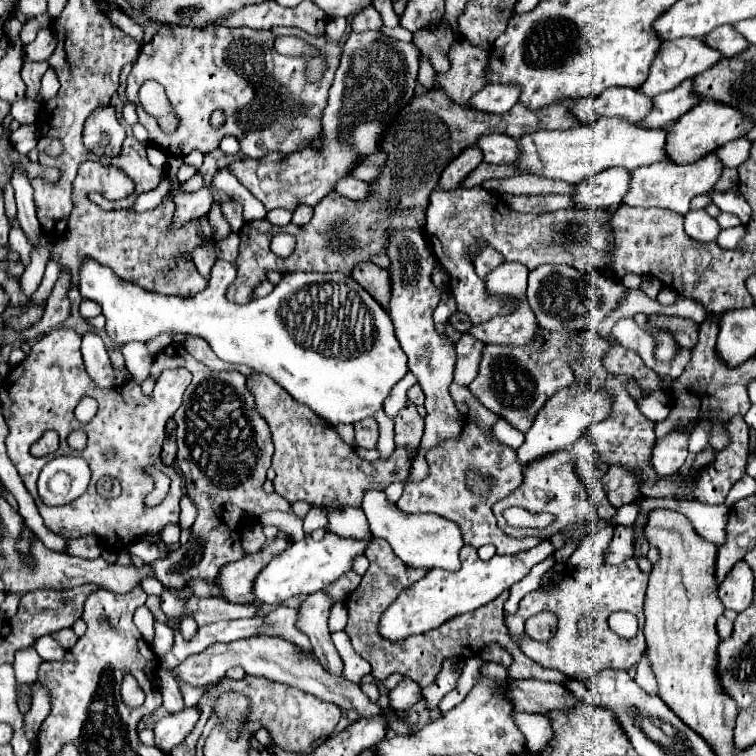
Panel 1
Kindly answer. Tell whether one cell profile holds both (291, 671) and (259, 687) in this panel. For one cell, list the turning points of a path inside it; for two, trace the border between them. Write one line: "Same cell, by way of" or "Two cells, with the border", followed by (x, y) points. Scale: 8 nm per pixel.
Two cells, with the border (245, 675), (263, 676), (267, 679), (287, 684), (289, 687), (303, 690), (308, 694), (313, 694), (320, 700), (338, 705), (342, 712)

